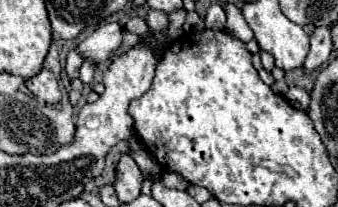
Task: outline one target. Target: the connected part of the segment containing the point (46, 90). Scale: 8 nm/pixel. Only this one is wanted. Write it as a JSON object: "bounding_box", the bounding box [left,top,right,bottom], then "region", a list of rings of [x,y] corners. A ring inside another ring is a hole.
{"bounding_box":[26,68,62,104],"region":[[[42,68],[36,76],[28,78],[26,86],[36,98],[42,98],[48,104],[58,104],[60,98],[62,98],[56,76],[50,70],[46,70],[46,68]]]}

